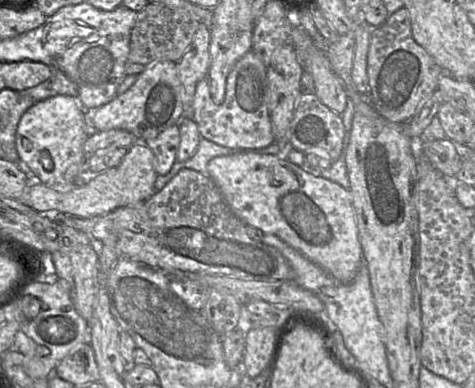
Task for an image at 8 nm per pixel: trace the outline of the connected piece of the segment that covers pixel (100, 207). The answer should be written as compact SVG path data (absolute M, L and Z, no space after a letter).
M137 142L128 149L118 166L98 174L85 185L70 187L66 191L57 191L37 180L30 180L18 199L41 213L63 213L74 217L92 218L146 201L156 193L157 177L152 150L143 142Z

